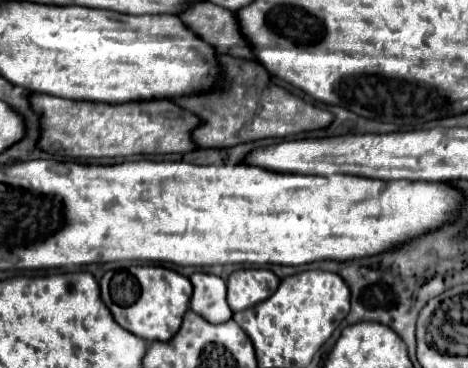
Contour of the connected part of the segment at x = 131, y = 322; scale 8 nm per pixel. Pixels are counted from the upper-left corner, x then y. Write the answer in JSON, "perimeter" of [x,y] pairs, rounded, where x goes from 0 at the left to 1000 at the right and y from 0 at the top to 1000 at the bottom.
{"perimeter":[[[338,720],[280,726],[280,731],[271,731],[271,742],[276,742],[276,764],[280,764],[276,813],[224,818],[224,829],[241,851],[246,872],[276,905],[284,905],[310,927],[361,927],[382,899],[387,867],[391,867],[395,845],[404,840],[404,813],[412,796],[408,764],[370,731]]]}

